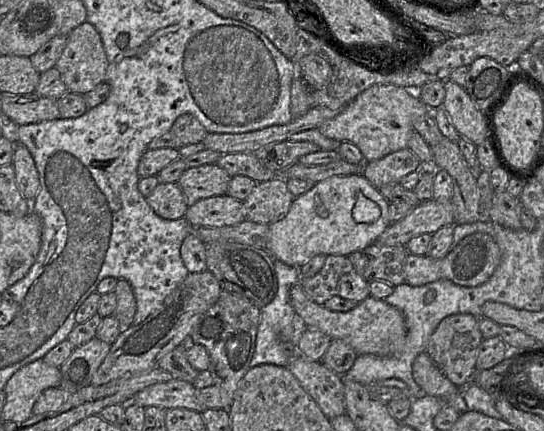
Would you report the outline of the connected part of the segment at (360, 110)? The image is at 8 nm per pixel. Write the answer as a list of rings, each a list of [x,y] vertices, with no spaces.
[[[376,84],[360,92],[334,118],[323,122],[318,130],[336,142],[353,143],[364,161],[370,162],[406,148],[413,121],[428,110],[415,91],[393,84]]]

